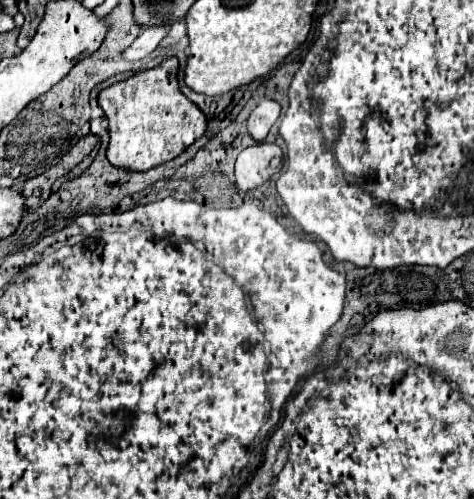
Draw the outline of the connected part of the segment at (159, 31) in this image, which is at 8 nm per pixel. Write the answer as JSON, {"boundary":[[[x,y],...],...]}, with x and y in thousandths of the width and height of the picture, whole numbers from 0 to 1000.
{"boundary":[[[310,54],[285,82],[276,94],[268,94],[259,102],[259,118],[264,122],[297,122],[306,118],[310,110],[319,110],[327,102],[327,94],[335,90],[335,82],[357,66],[361,54]]]}

